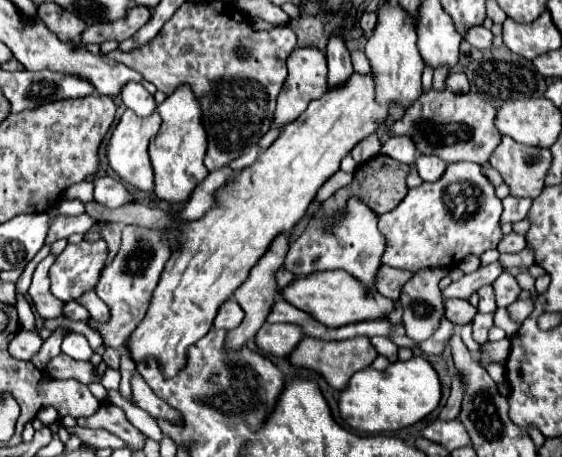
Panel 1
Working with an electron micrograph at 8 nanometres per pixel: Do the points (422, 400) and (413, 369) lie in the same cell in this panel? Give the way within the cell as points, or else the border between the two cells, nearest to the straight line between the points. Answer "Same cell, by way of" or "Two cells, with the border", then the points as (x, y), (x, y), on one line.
Same cell, by way of (428, 384)

